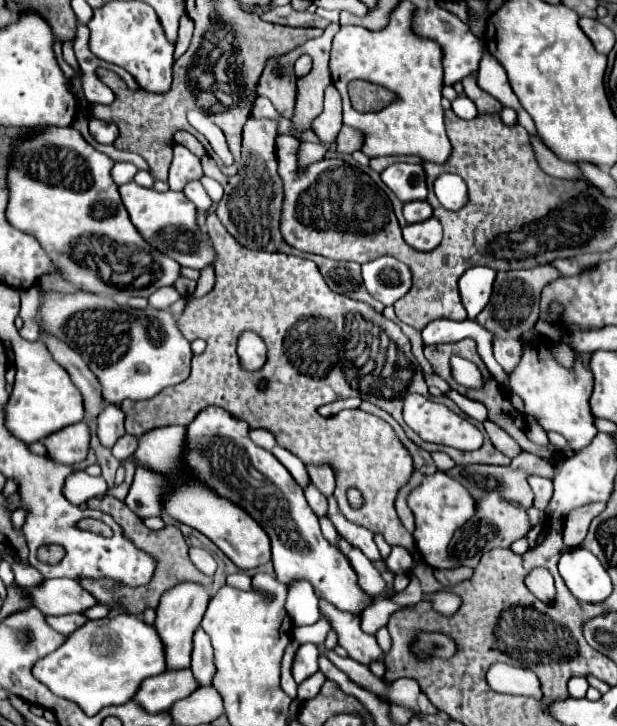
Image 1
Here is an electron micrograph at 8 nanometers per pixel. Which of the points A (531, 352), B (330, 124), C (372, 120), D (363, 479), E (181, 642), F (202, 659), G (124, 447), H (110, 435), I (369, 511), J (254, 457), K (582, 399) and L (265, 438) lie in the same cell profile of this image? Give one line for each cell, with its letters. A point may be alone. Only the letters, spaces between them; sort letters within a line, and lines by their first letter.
A K
B
C
D I
E
F
G
H
J
L

